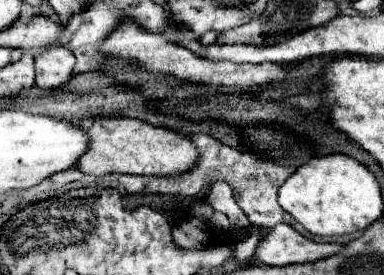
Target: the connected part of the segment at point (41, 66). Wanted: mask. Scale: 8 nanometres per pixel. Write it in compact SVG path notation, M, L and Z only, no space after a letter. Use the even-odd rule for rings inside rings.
M52 48L36 58L36 84L40 88L62 86L74 70L74 54L68 48Z

